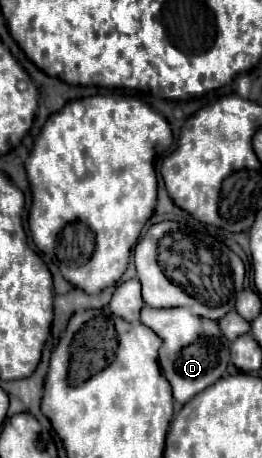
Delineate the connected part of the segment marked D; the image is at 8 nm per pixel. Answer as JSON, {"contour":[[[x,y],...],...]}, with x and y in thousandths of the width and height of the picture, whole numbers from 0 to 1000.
{"contour":[[[546,670],[538,705],[622,740],[622,758],[607,762],[607,797],[660,849],[660,871],[676,880],[691,884],[714,880],[760,854],[790,849],[805,836],[851,823],[874,797],[874,745],[859,740],[821,701],[767,697],[737,688],[714,670],[668,670],[668,675]]]}

